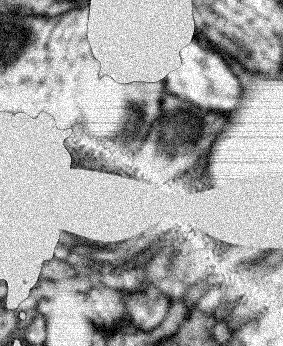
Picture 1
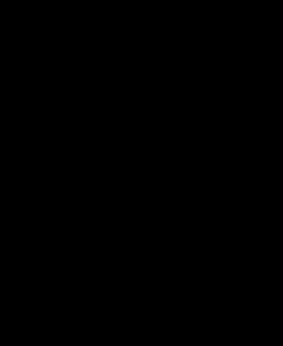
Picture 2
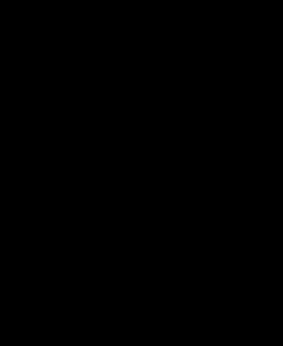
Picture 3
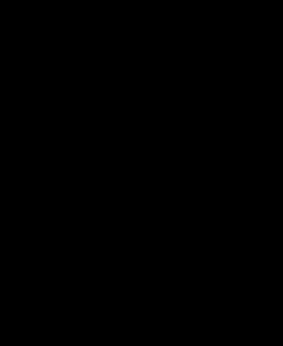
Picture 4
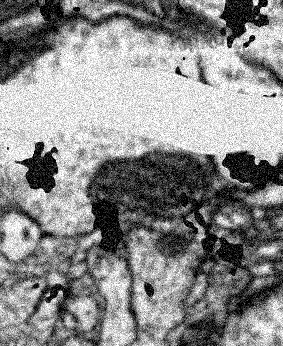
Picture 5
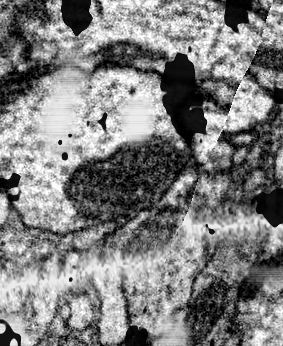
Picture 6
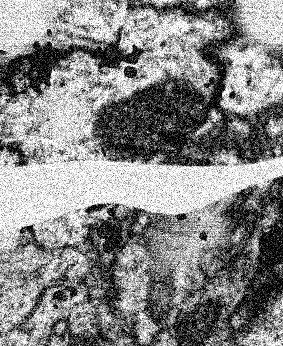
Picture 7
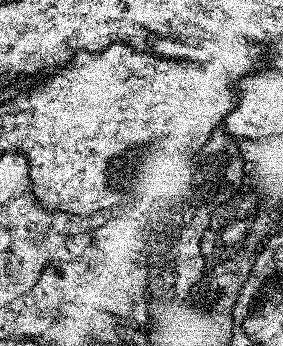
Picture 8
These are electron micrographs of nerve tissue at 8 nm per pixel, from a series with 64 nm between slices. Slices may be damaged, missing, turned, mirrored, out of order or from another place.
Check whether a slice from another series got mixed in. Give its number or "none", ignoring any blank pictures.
none

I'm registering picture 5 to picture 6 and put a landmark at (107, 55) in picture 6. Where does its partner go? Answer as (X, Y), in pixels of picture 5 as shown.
(112, 4)

